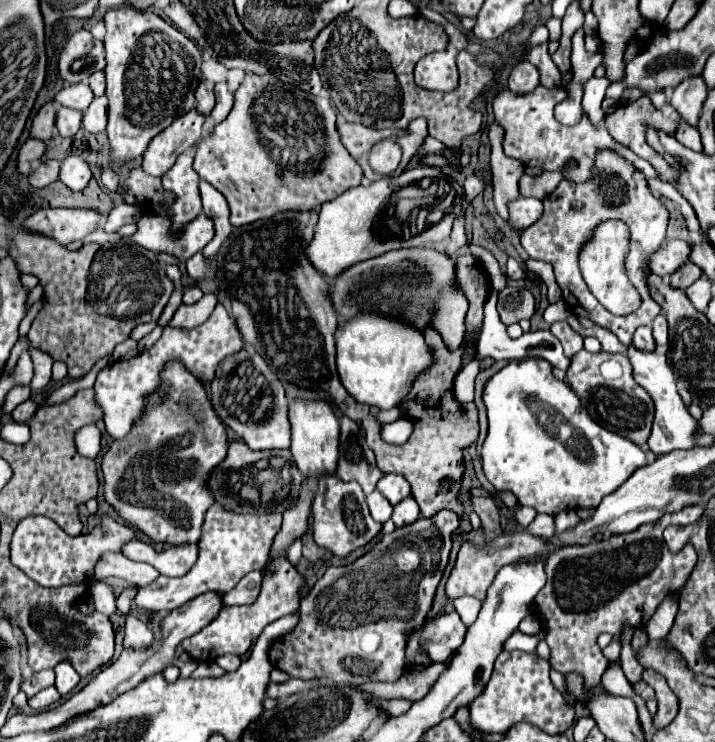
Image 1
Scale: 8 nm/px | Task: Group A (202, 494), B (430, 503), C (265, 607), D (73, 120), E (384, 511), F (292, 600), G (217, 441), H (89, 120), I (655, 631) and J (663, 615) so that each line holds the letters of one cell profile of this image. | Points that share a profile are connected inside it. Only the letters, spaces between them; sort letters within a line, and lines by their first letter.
A G
B
C F
D
E
H
I J

